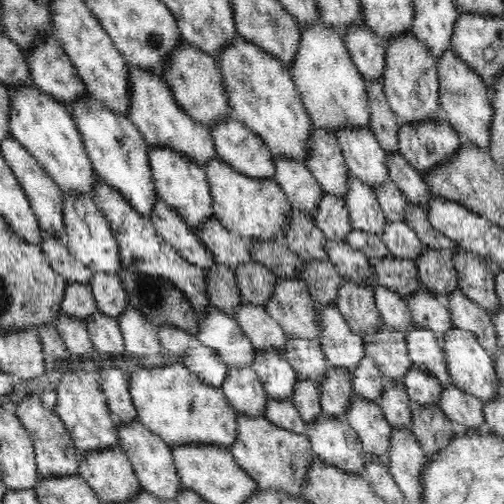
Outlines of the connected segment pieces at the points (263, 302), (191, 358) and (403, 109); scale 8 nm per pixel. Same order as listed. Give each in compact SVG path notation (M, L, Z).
M254 262L234 267L241 300L254 306L266 307L276 291L278 276Z
M191 335L190 348L181 361L202 383L215 388L224 385L228 364L221 360L215 348L203 345L196 335Z
M412 32L402 36L390 36L385 42L386 70L384 70L384 94L390 108L396 113L401 123L420 122L420 120L447 120L445 112L440 106L440 81L438 81L438 67L436 59L424 44L420 43Z

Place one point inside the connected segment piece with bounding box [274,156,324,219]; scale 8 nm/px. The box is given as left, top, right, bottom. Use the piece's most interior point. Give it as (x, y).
(304, 192)

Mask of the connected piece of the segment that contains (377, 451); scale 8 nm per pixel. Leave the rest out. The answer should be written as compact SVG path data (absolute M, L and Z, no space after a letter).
M352 396L344 420L357 432L363 450L368 450L386 464L393 426L390 426L382 407L376 401Z

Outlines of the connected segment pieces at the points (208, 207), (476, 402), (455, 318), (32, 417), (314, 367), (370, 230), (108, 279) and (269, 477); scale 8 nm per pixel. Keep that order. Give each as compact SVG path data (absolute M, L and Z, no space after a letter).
M148 146L148 163L158 196L171 206L193 231L198 230L208 218L214 216L208 175L204 174L201 165L167 146Z
M454 384L443 388L442 394L440 394L440 402L438 402L438 406L450 420L472 430L486 424L484 404L485 402L458 389Z
M455 289L443 301L456 328L475 333L480 346L485 348L491 357L501 351L490 314L468 299L464 291Z
M22 395L22 400L16 406L16 415L32 438L38 467L38 481L46 480L50 476L79 476L75 444L63 420L54 410L46 410L42 405L42 399L36 395Z
M288 337L285 347L284 357L294 367L297 376L320 387L329 370L320 340Z
M353 174L348 176L348 181L348 194L344 200L353 228L367 234L382 235L382 230L386 228L386 222L389 220L376 199L374 189L360 182Z
M104 272L94 273L89 287L92 289L98 309L104 315L120 319L125 309L128 308L126 305L127 289L123 286L120 276Z
M236 412L236 440L230 453L236 463L256 481L259 490L284 491L292 496L302 497L302 486L308 480L310 464L314 462L314 449L306 434L296 434L276 426L265 416L252 418Z

